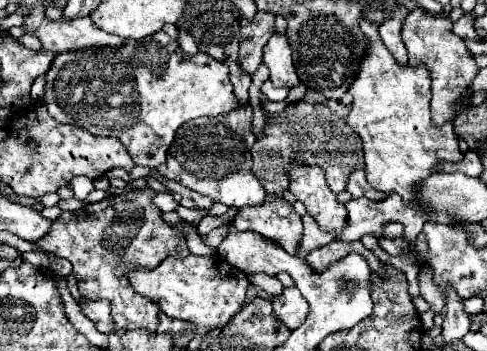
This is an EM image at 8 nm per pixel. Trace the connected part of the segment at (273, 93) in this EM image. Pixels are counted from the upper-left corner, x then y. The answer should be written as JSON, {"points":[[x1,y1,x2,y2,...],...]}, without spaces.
{"points":[[268,79,261,87,261,92,271,101,280,102,288,96,289,89,287,87,275,88,272,81]]}

